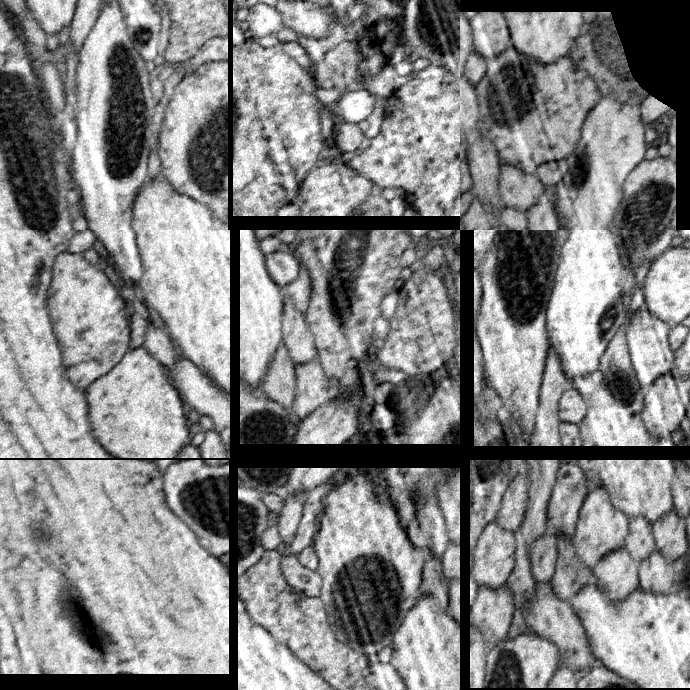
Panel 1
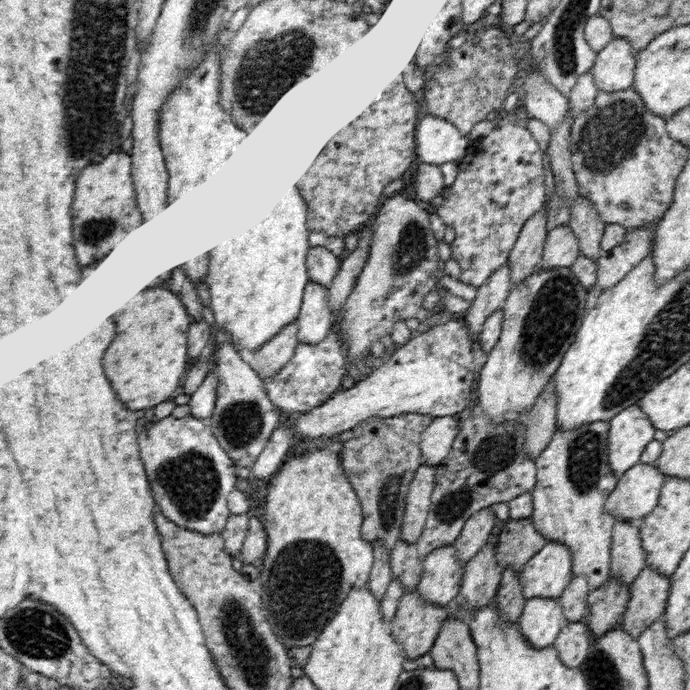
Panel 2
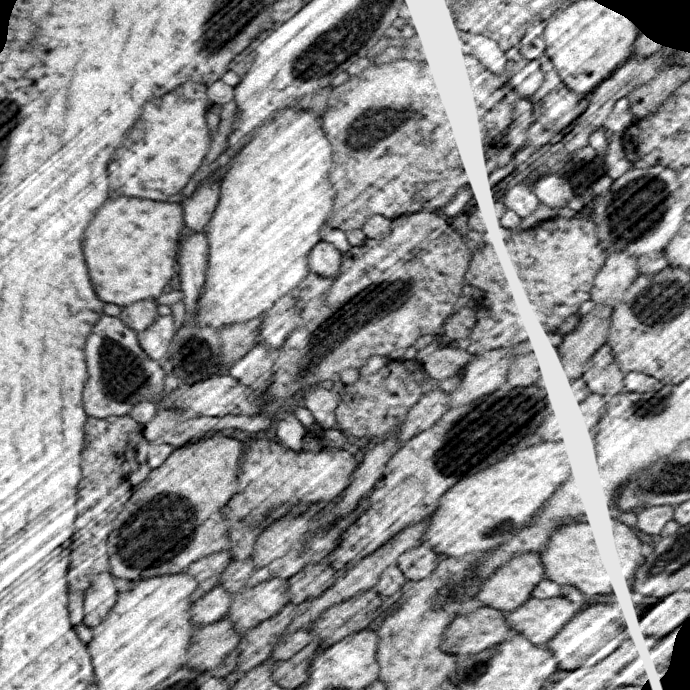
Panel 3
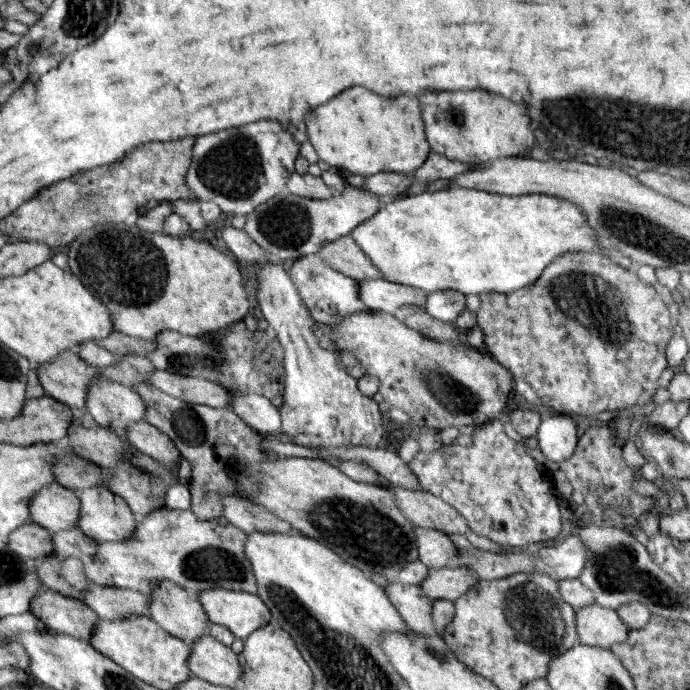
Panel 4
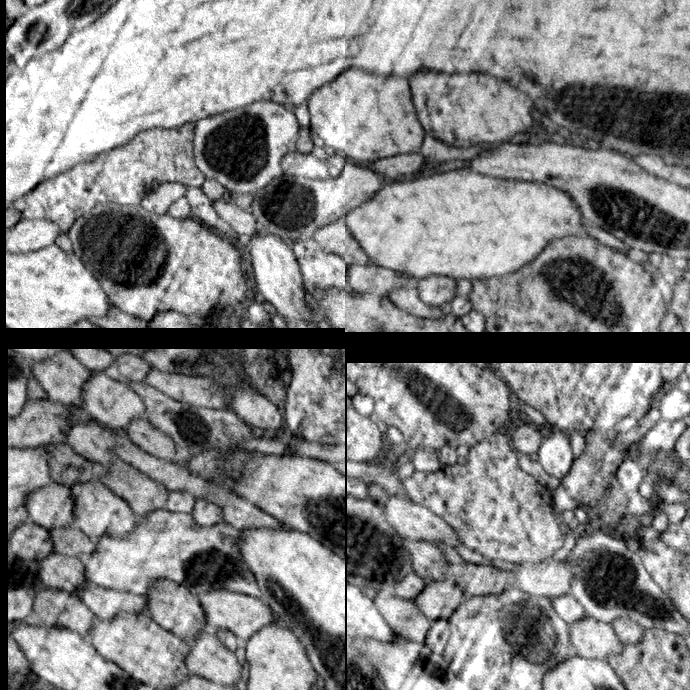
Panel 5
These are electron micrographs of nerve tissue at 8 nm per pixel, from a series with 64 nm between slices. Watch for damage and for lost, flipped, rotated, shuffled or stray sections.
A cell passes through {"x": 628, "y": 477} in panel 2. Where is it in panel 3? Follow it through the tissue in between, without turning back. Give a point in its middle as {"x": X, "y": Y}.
{"x": 468, "y": 635}

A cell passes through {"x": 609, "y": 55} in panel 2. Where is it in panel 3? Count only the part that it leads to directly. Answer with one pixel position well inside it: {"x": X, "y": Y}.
{"x": 684, "y": 251}

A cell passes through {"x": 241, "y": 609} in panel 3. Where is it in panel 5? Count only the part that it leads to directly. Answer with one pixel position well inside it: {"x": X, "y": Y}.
{"x": 113, "y": 405}

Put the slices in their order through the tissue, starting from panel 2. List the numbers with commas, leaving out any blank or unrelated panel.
2, 4, 5, 1, 3

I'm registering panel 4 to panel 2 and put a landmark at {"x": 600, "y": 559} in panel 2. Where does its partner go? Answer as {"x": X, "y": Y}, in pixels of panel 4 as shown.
{"x": 121, "y": 577}

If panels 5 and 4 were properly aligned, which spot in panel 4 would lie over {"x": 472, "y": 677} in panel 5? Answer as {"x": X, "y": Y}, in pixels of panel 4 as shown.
{"x": 470, "y": 659}

